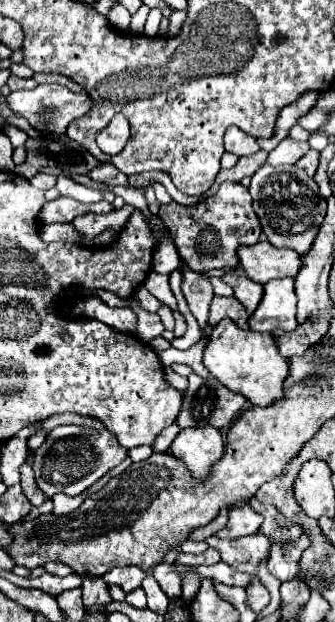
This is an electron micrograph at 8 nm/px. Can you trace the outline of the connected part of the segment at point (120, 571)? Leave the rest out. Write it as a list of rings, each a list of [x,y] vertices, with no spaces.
[[[125,566],[125,568],[113,568],[111,572],[107,572],[103,576],[103,580],[107,584],[121,586],[125,592],[131,592],[131,590],[135,590],[135,588],[141,586],[141,582],[143,582],[145,576],[147,574],[143,570],[139,570],[137,566]]]

